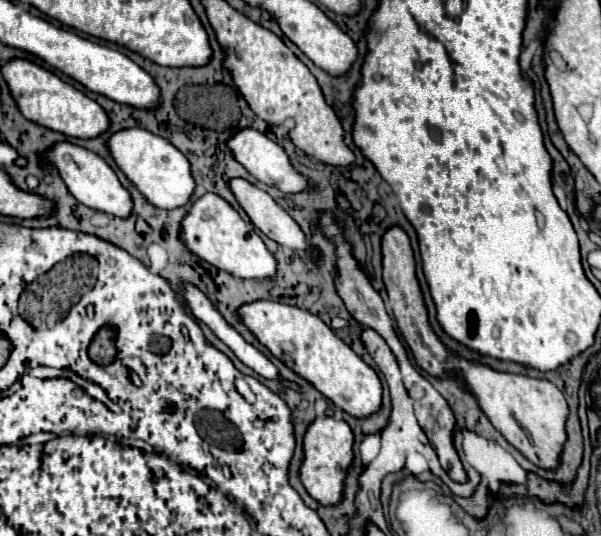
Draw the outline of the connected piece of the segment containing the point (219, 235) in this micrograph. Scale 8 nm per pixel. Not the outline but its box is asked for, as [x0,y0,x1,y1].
[182,194,276,280]

